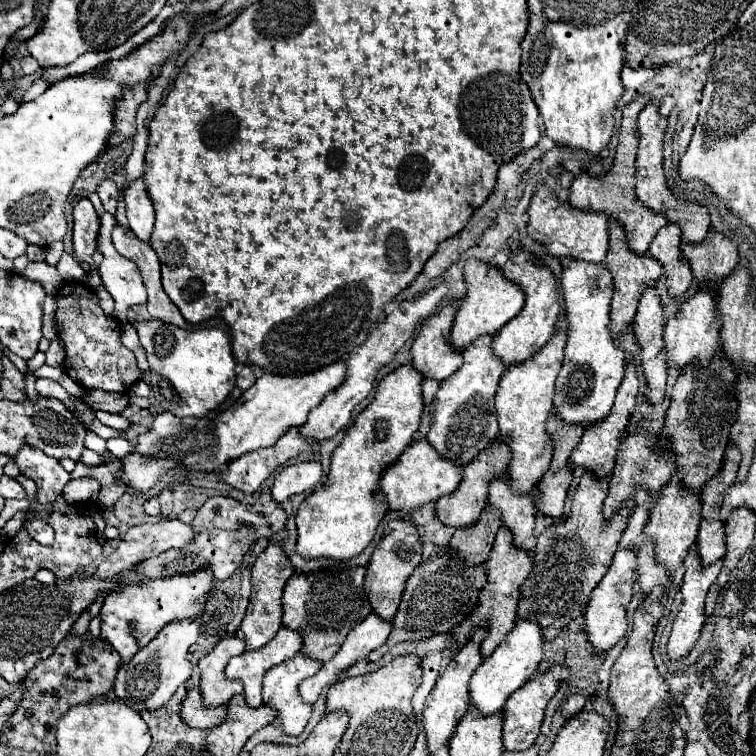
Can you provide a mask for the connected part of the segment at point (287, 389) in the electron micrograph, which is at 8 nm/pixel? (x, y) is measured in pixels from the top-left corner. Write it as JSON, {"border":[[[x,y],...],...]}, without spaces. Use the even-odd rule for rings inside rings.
{"border":[[[338,360],[330,366],[304,372],[304,374],[270,374],[264,372],[248,392],[244,392],[236,402],[228,404],[216,418],[178,418],[170,412],[156,416],[150,432],[140,434],[136,450],[122,460],[124,474],[122,480],[138,492],[150,490],[156,480],[170,472],[174,474],[176,462],[180,462],[188,472],[204,470],[214,472],[228,464],[232,458],[244,456],[264,446],[272,446],[280,434],[290,426],[302,426],[308,420],[312,408],[316,408],[326,394],[334,392],[346,380],[346,362]]]}

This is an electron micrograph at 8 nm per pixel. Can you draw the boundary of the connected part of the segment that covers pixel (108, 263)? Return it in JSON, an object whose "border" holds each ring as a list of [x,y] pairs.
{"border":[[[110,212],[102,214],[102,226],[98,236],[98,248],[104,254],[104,260],[100,262],[100,278],[102,284],[110,290],[114,298],[114,316],[118,320],[124,320],[124,312],[130,306],[146,304],[146,290],[140,278],[140,272],[134,262],[120,256],[110,240],[112,228],[116,226],[116,218]]]}

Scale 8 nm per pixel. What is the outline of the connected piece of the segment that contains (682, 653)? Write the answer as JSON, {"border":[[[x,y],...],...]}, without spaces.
{"border":[[[692,546],[688,550],[688,556],[684,560],[684,566],[686,566],[686,574],[684,574],[684,582],[680,586],[680,592],[682,592],[682,606],[680,606],[680,612],[676,614],[676,620],[674,620],[674,626],[672,626],[672,634],[668,638],[668,660],[670,662],[678,662],[682,658],[686,658],[686,654],[692,650],[692,646],[696,644],[696,640],[700,638],[700,630],[704,626],[704,600],[706,600],[706,594],[710,590],[710,586],[716,582],[718,578],[718,572],[722,568],[722,560],[710,564],[708,568],[704,568],[700,564],[700,558],[698,558],[698,552],[696,552],[696,546]]]}

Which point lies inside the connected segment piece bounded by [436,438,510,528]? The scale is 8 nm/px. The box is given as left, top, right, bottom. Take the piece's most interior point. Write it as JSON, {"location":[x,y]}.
{"location":[461,509]}

